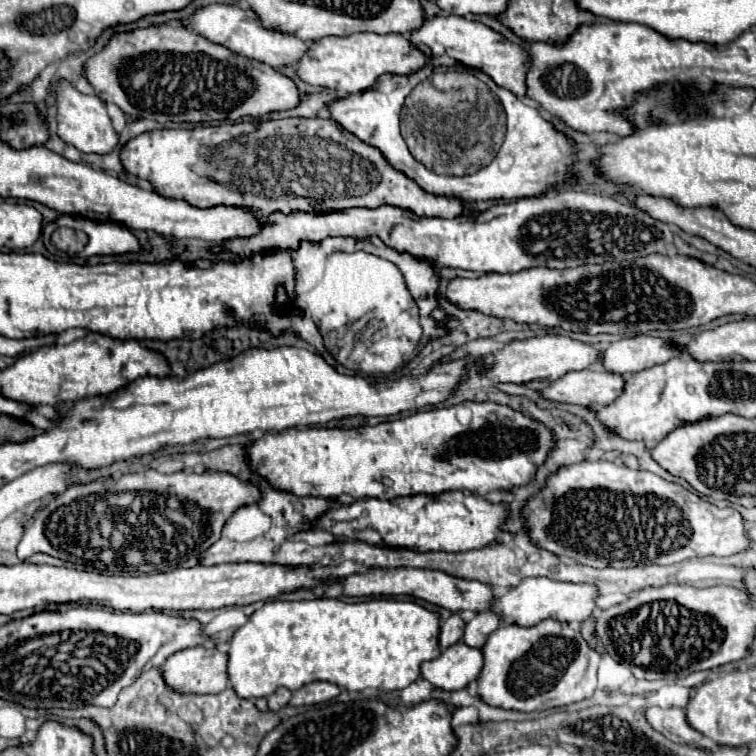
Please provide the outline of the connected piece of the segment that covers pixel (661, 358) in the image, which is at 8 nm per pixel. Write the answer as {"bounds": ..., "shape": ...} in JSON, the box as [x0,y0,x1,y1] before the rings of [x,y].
{"bounds":[599,335,675,377],"shape":[[[635,335],[609,343],[609,347],[601,353],[599,361],[607,371],[627,377],[635,371],[665,363],[667,359],[675,357],[675,353],[675,347],[667,339]]]}

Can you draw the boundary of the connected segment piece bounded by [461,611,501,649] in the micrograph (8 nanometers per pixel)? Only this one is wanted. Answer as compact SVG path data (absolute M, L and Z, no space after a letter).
M483 611L477 613L467 625L465 625L465 635L463 635L463 643L475 649L481 649L483 643L487 641L487 635L491 635L491 631L495 631L501 625L501 619L491 613L491 611Z

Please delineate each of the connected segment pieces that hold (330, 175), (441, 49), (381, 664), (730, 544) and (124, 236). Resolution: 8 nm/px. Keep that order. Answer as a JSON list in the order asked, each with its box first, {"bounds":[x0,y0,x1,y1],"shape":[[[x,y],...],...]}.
[{"bounds":[121,117,465,219],"shape":[[[329,117],[263,121],[257,125],[257,129],[255,123],[235,123],[217,127],[197,127],[191,131],[187,129],[151,131],[131,139],[121,151],[121,161],[127,173],[151,181],[155,185],[155,191],[163,197],[183,199],[195,207],[213,207],[215,203],[245,205],[263,217],[269,217],[271,213],[277,211],[285,215],[291,215],[295,211],[331,213],[351,207],[375,209],[381,205],[409,209],[419,217],[453,219],[463,215],[465,211],[461,199],[427,193],[405,173],[391,167],[377,147],[363,143]]]},{"bounds":[411,15,531,99],"shape":[[[439,15],[427,19],[419,31],[411,33],[411,43],[431,57],[435,67],[455,67],[465,65],[487,73],[499,87],[509,89],[519,99],[527,95],[527,71],[531,67],[531,55],[523,45],[507,41],[501,33],[489,29],[479,21],[467,21],[457,15]]]},{"bounds":[229,597,441,699],"shape":[[[325,597],[302,601],[267,601],[243,627],[233,633],[233,639],[229,641],[229,685],[241,699],[269,697],[279,687],[297,691],[311,681],[329,681],[349,691],[403,689],[421,677],[419,667],[423,661],[431,661],[441,653],[437,635],[439,615],[413,601],[371,599],[361,603],[345,603],[341,599]]]},{"bounds":[523,461,749,569],"shape":[[[581,461],[559,467],[559,471],[547,477],[545,487],[527,499],[523,515],[527,517],[533,545],[557,557],[569,557],[579,565],[589,567],[609,565],[621,569],[645,563],[671,565],[703,555],[733,555],[749,547],[745,523],[735,509],[719,509],[703,501],[697,493],[683,489],[679,483],[669,483],[649,471],[627,469],[625,465],[613,461]]]},{"bounds":[43,215,141,257],"shape":[[[63,215],[57,221],[49,223],[43,231],[43,241],[45,241],[46,249],[54,254],[56,252],[51,244],[51,235],[53,231],[57,231],[59,227],[69,227],[69,229],[77,229],[87,233],[89,241],[83,249],[83,257],[91,257],[91,255],[121,255],[121,253],[129,253],[129,251],[141,251],[139,241],[135,239],[135,235],[123,227],[121,223],[97,223],[97,221],[89,221],[83,217],[71,217],[71,215]]]}]

